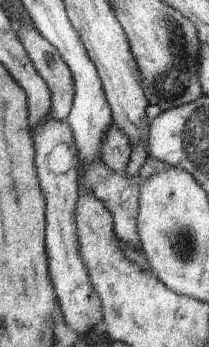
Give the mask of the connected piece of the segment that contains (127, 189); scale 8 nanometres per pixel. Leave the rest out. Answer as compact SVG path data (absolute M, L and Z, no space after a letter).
M99 159L95 164L86 166L86 177L83 180L92 189L91 193L103 200L105 205L108 205L112 211L114 228L118 239L144 255L138 228L138 215L140 210L140 187L145 183L145 179L141 176L130 178L126 171L113 172Z

